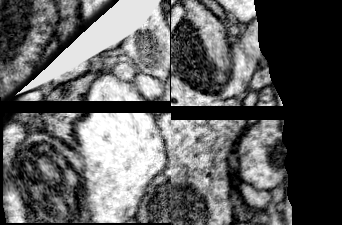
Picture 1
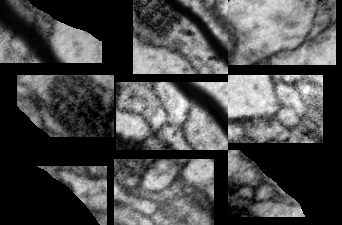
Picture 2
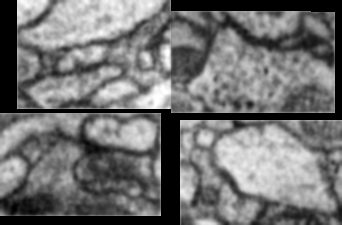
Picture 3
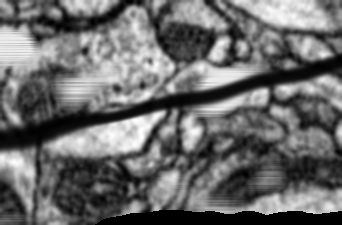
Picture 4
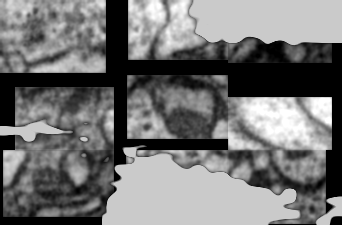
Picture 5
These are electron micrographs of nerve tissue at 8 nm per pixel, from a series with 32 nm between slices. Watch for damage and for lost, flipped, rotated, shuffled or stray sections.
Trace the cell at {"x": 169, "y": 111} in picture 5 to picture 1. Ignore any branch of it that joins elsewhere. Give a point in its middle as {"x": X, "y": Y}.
{"x": 197, "y": 49}

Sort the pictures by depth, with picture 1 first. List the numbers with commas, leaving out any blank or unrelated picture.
1, 4, 3, 2, 5

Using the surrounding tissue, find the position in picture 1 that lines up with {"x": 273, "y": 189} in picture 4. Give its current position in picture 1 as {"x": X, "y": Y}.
{"x": 5, "y": 5}

